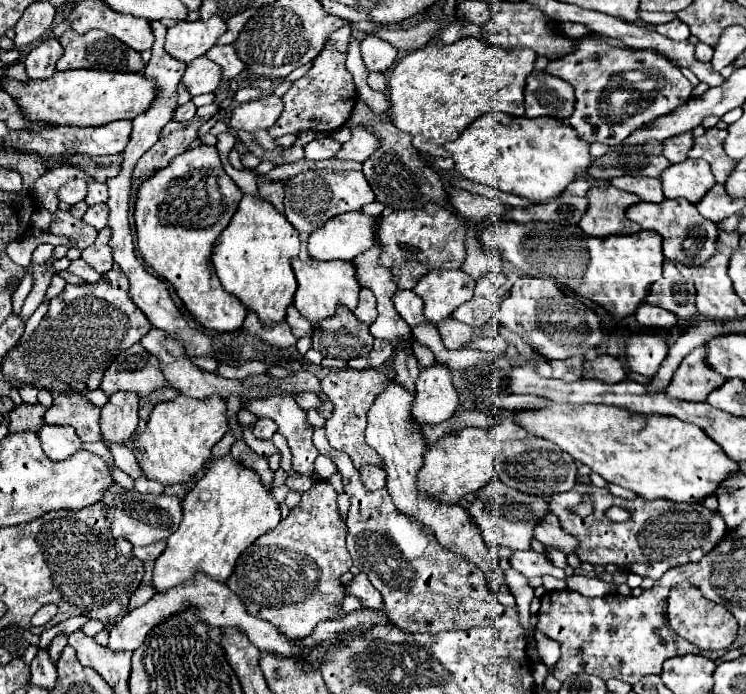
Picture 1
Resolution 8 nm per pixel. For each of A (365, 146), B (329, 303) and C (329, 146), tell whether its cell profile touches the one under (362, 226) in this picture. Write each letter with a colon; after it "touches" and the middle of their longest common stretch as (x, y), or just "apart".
A: apart
B: touches (331, 260)
C: apart

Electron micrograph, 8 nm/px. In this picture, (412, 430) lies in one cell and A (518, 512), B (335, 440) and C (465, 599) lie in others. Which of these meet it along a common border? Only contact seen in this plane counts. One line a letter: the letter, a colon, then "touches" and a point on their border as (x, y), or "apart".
A: touches (480, 532)
B: touches (366, 426)
C: touches (439, 543)

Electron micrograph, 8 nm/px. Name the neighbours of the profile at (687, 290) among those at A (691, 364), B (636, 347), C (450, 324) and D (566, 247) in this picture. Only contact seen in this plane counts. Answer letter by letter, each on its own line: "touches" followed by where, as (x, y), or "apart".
A: apart
B: apart
C: apart
D: touches (655, 281)

